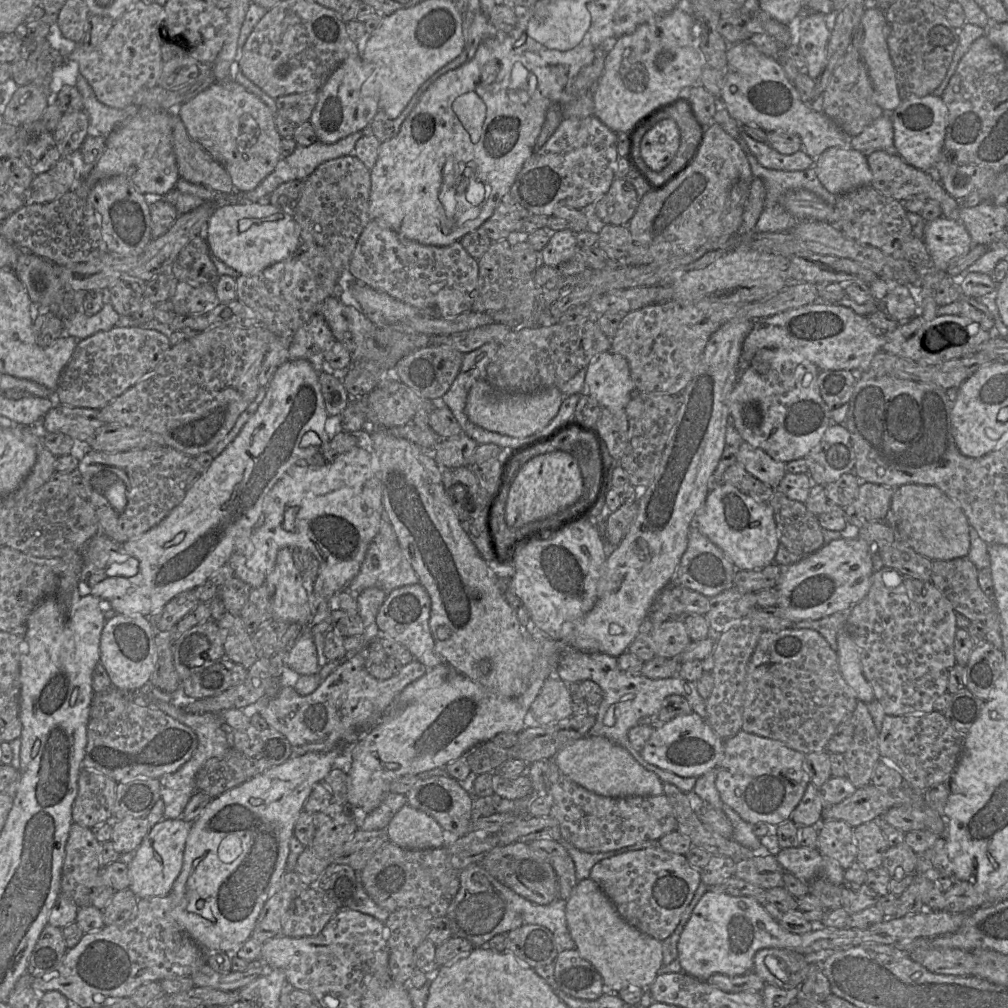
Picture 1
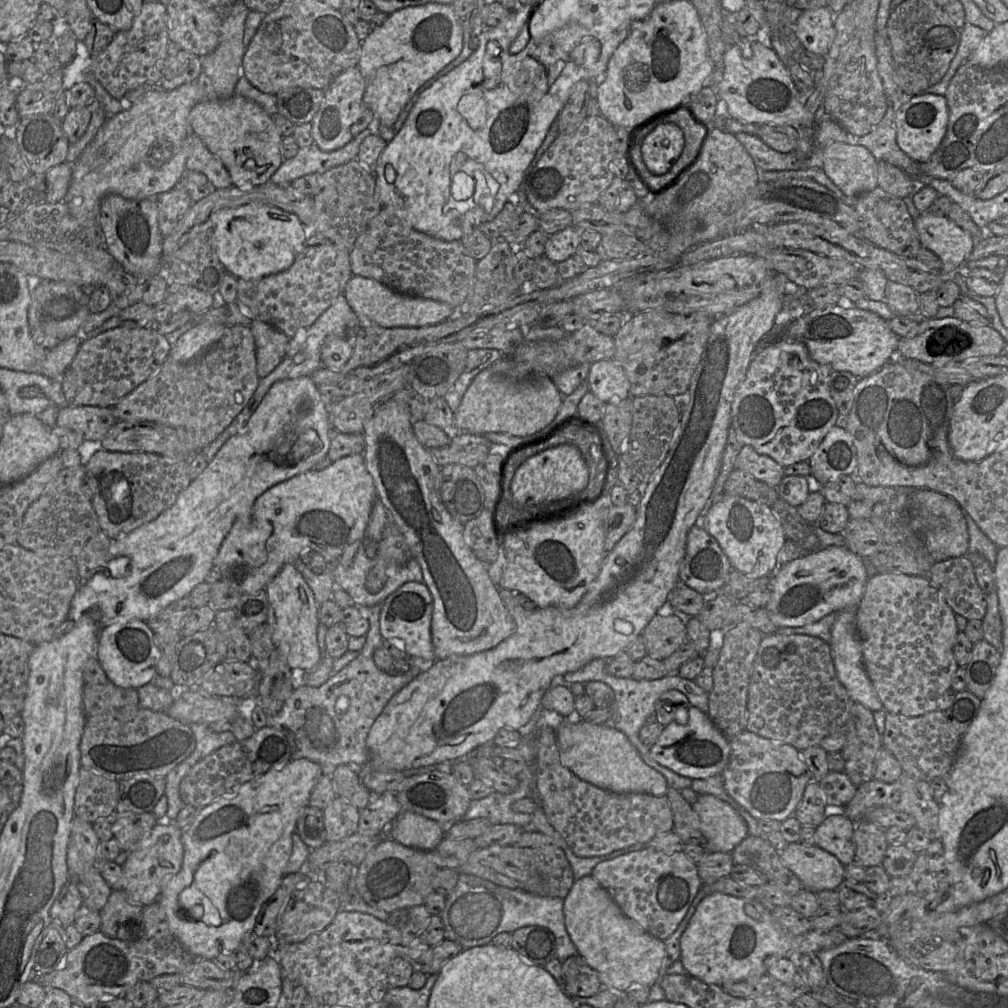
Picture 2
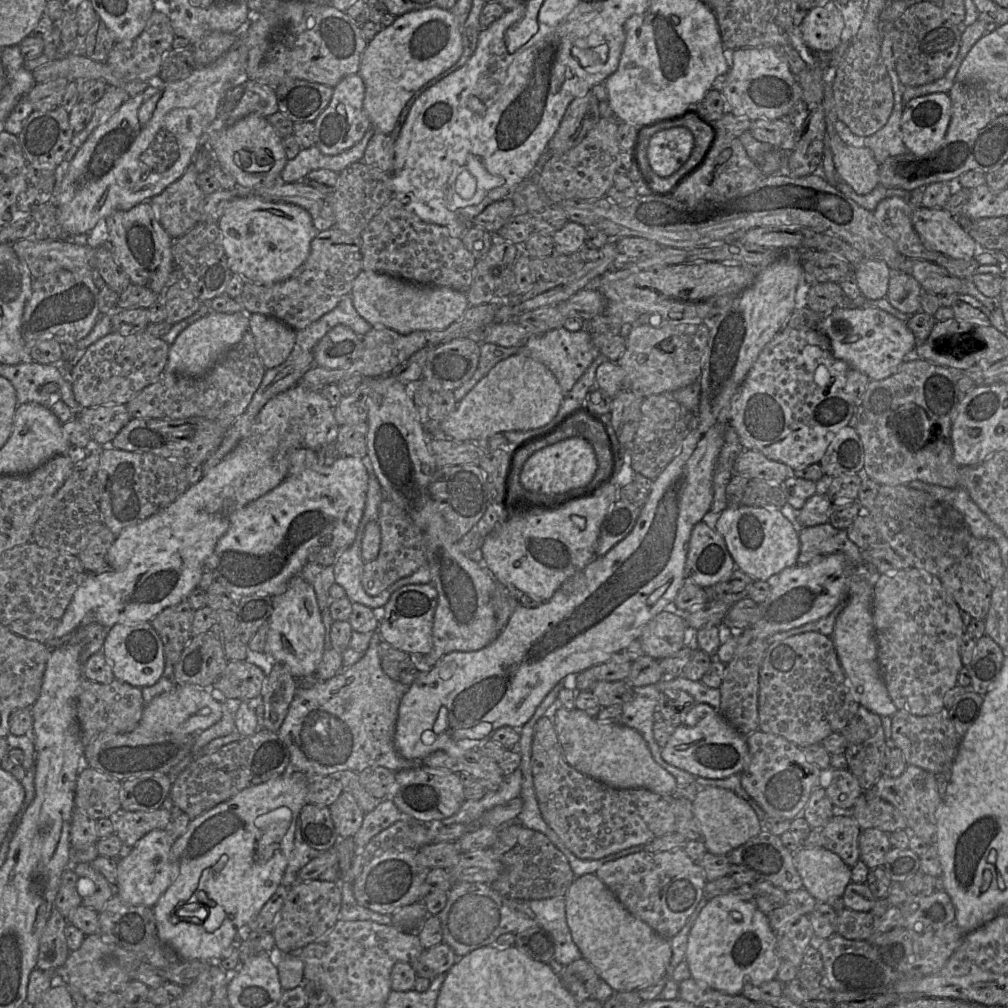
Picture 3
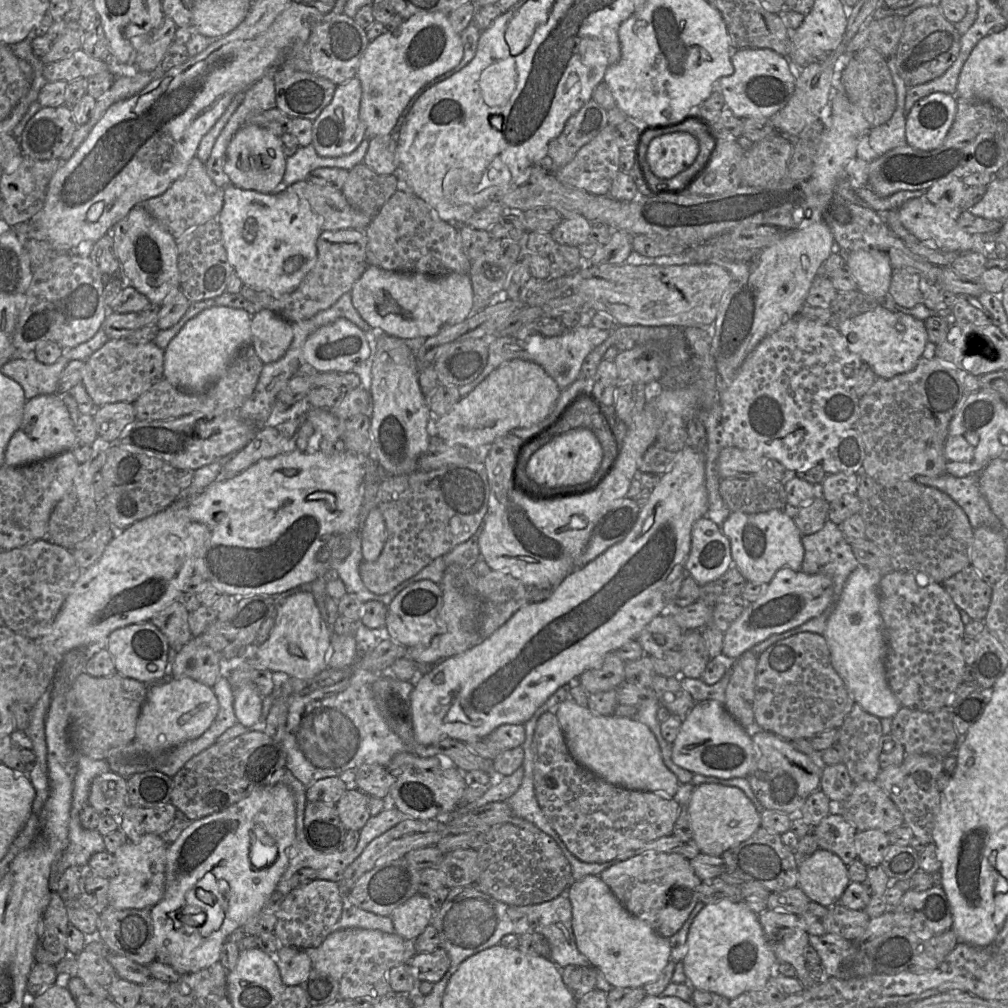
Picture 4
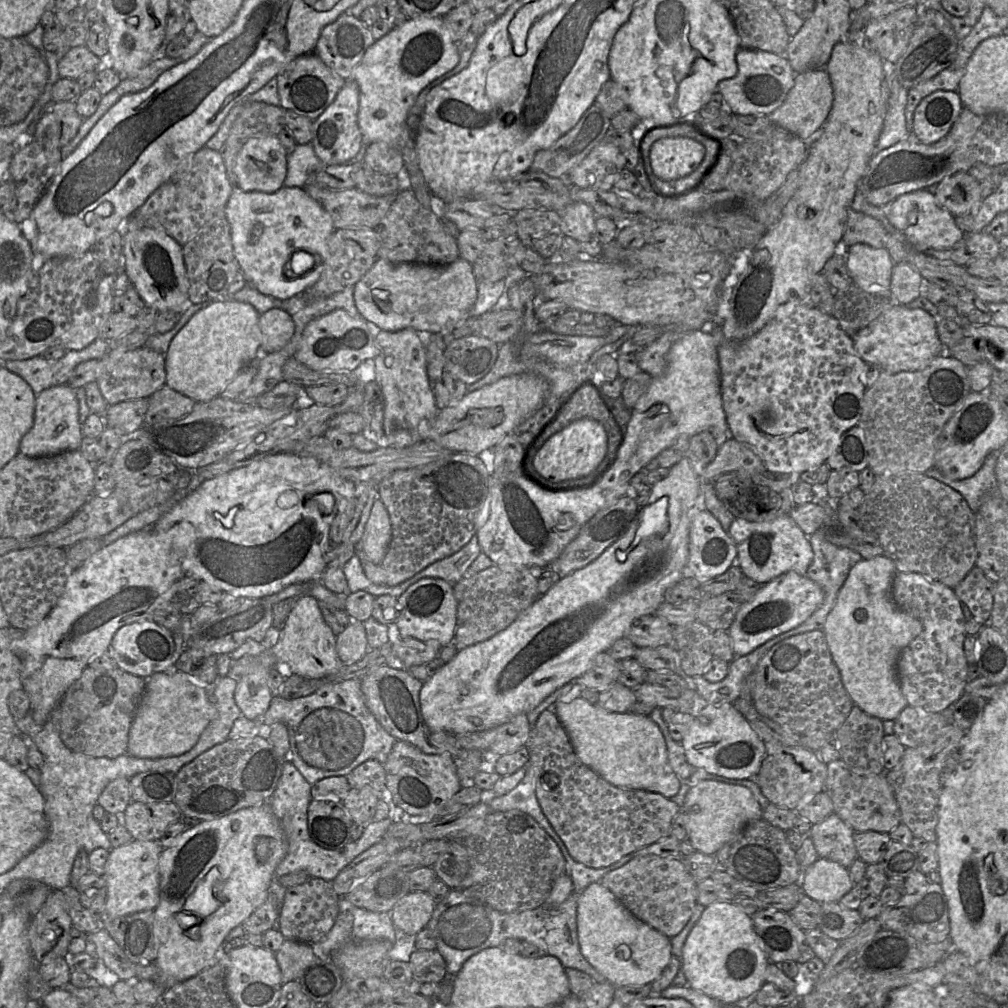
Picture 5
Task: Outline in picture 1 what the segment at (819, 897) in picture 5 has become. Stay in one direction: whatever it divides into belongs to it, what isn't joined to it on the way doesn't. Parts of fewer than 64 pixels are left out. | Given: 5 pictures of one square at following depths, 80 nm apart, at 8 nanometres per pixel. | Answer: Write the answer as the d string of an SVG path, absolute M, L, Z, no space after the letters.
M790 847L781 849L776 856L785 872L810 883L821 876L829 882L841 886L844 883L844 872L839 863L823 856L818 849Z

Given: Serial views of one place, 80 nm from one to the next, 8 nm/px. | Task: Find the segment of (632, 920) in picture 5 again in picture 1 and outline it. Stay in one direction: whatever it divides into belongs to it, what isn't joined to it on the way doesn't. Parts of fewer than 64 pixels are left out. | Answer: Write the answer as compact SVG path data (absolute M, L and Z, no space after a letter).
M590 878L579 881L566 903L569 934L580 956L591 963L602 977L605 992L624 989L648 990L663 966L662 943L630 925Z

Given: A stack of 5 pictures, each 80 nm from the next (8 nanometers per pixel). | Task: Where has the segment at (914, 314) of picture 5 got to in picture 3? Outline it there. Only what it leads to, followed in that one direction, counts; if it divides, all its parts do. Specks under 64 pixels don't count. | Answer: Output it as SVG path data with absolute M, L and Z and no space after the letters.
M838 307L822 317L818 331L828 340L832 355L864 373L870 380L891 376L917 345L907 323L877 308Z

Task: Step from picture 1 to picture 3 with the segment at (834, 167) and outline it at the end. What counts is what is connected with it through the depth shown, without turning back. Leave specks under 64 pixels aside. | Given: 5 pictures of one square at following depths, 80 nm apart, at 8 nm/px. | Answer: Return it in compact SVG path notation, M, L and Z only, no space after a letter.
M829 65L824 73L822 107L825 121L825 145L829 145L831 149L835 170L840 179L849 185L855 193L865 195L870 193L879 184L879 164L867 147L858 148L847 145L836 133L835 123L837 121L837 114L833 98L833 82L835 80L836 71L837 68Z

